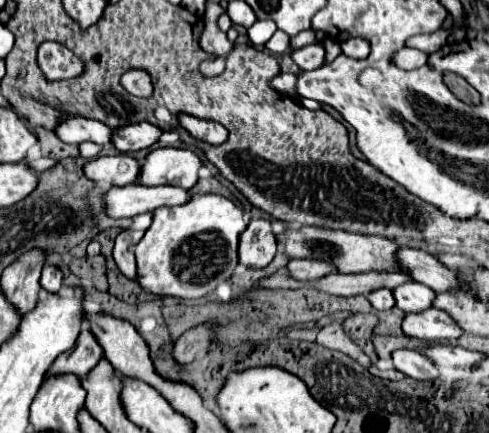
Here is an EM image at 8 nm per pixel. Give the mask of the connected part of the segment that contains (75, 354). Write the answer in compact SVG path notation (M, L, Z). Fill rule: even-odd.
M83 327L77 337L77 345L69 353L57 357L57 361L49 367L47 375L55 377L55 375L73 373L81 379L97 365L101 357L103 357L101 347L97 345L97 341L93 341L93 333L89 333L89 329Z

